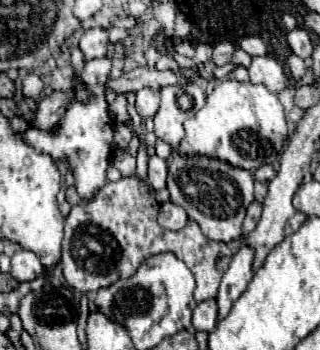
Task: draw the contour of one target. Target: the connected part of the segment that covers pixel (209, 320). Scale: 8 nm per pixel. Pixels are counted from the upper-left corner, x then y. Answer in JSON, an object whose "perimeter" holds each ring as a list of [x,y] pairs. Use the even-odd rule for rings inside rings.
{"perimeter":[[[205,300],[193,310],[193,328],[199,332],[213,332],[217,326],[217,302]]]}

